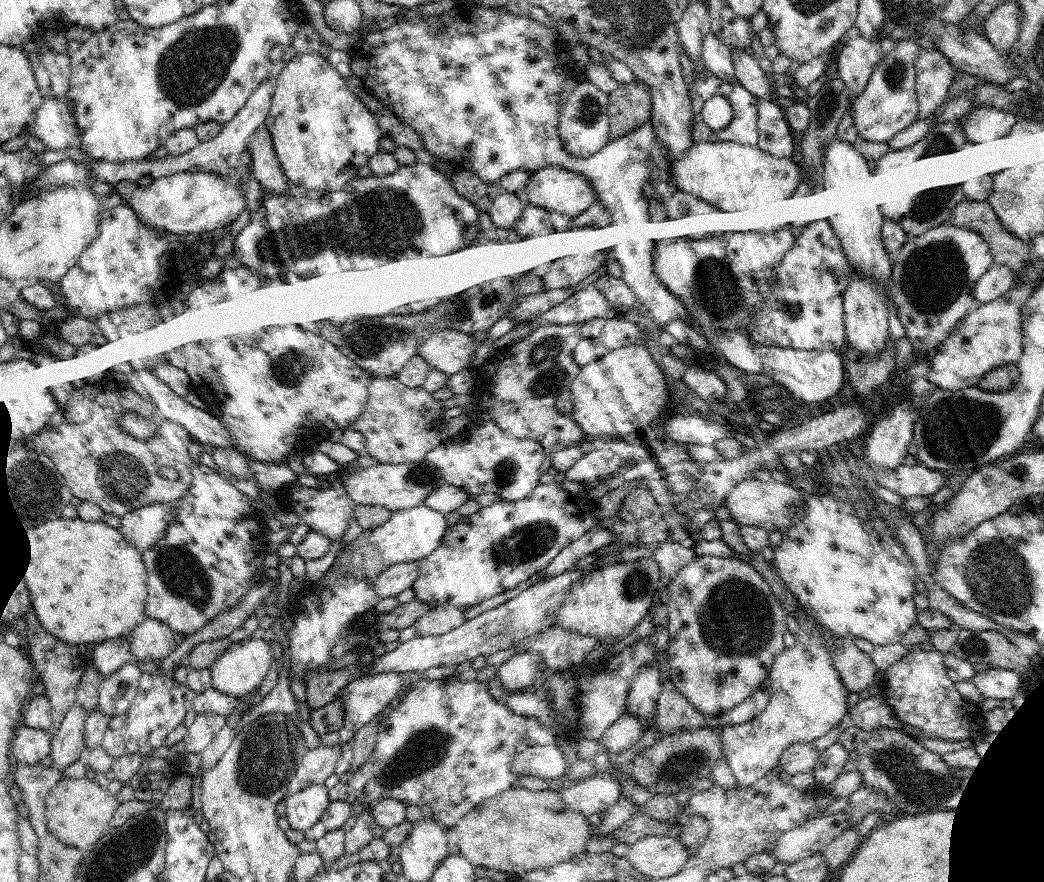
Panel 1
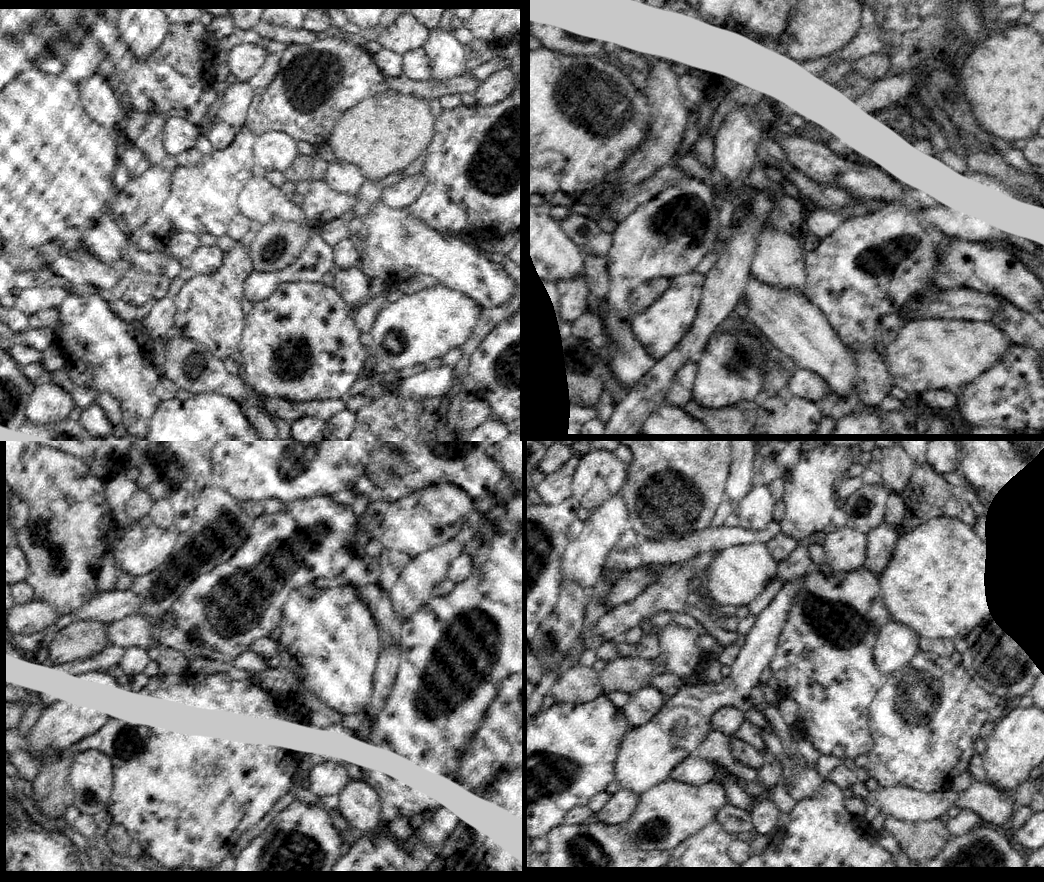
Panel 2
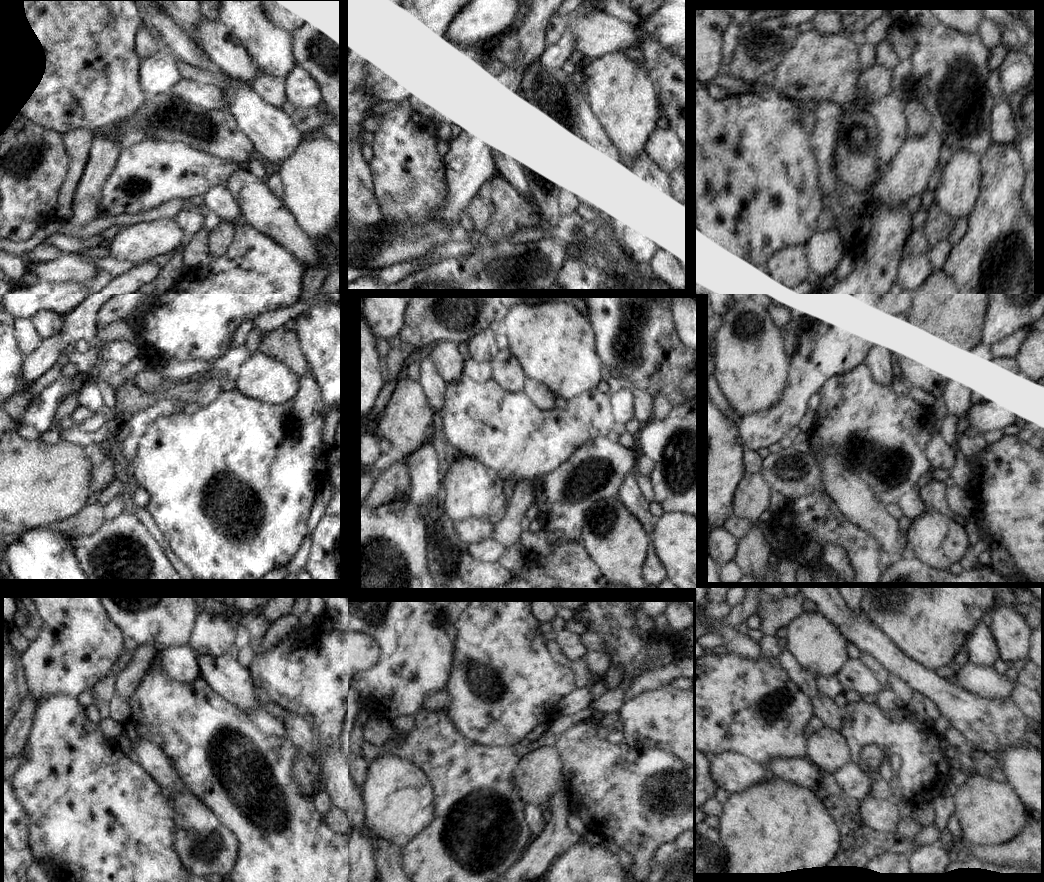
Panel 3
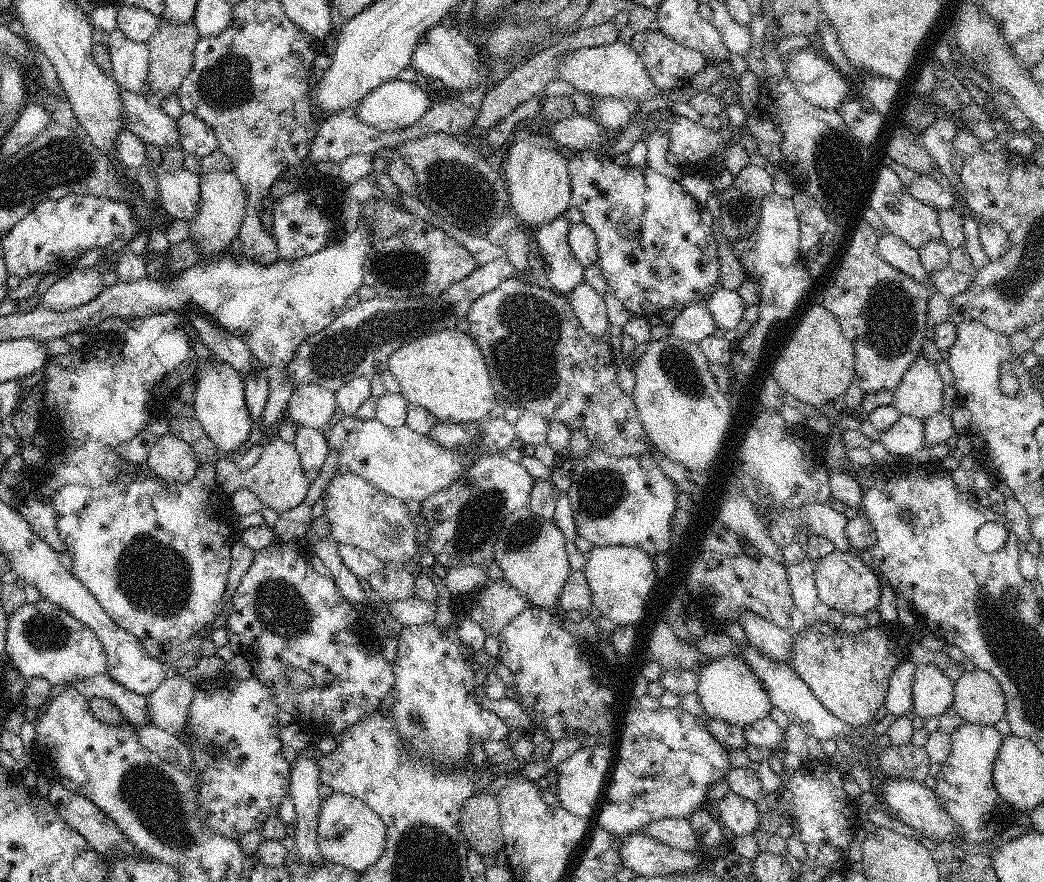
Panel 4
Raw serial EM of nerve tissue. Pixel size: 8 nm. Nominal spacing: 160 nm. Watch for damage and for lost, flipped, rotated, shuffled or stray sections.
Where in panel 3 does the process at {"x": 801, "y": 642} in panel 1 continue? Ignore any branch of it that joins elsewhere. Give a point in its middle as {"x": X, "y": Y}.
{"x": 819, "y": 70}

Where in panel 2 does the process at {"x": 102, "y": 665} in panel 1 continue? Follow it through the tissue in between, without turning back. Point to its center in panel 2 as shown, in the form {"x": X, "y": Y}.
{"x": 881, "y": 541}

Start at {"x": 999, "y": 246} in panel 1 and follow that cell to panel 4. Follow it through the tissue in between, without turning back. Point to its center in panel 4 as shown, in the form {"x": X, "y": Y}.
{"x": 171, "y": 51}

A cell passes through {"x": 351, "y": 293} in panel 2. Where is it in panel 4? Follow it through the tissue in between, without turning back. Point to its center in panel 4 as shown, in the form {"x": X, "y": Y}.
{"x": 697, "y": 322}

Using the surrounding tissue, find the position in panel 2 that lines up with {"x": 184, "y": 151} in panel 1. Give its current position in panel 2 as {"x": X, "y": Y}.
{"x": 446, "y": 563}

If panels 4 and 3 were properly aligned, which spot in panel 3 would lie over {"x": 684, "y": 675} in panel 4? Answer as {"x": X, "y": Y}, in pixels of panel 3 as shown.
{"x": 776, "y": 625}

